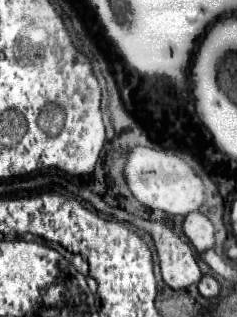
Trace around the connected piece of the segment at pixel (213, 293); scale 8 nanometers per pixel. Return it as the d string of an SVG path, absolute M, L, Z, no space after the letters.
M203 276L197 286L199 286L199 292L205 298L217 298L219 292L221 292L221 286L219 286L219 282L213 276Z

